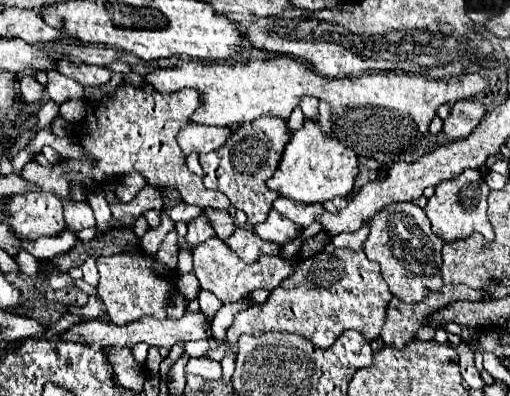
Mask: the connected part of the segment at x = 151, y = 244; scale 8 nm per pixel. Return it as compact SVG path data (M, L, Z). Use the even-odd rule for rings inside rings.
M162 214L162 224L160 224L158 228L150 228L150 230L144 234L144 238L140 240L140 244L142 244L144 252L148 252L150 256L156 256L158 246L162 244L164 236L172 230L172 226L174 226L174 222L172 222L166 214Z

